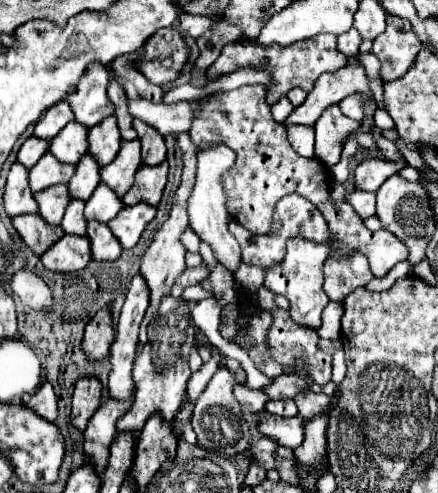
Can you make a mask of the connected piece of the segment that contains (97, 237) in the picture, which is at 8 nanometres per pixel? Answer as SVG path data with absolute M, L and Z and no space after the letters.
M90 221L88 223L88 237L92 243L92 259L94 261L116 261L120 253L124 251L118 239L110 233L110 227L106 223Z

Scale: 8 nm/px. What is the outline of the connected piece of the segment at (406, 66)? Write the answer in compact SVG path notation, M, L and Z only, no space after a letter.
M388 15L386 25L402 25L402 31L398 27L388 27L373 41L371 51L381 62L382 80L389 82L404 77L412 69L422 45L406 19Z

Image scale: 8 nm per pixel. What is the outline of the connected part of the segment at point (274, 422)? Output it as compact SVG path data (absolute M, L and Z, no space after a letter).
M262 411L258 431L264 437L274 439L278 445L296 449L302 443L302 421L304 419L300 417L278 417Z

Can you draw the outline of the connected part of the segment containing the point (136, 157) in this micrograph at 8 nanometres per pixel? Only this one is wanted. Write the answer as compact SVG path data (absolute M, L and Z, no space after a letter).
M138 139L124 141L116 159L110 165L102 167L102 171L100 171L102 183L112 187L122 197L132 187L134 173L138 171L140 165L142 165L142 161L140 161L140 141Z

